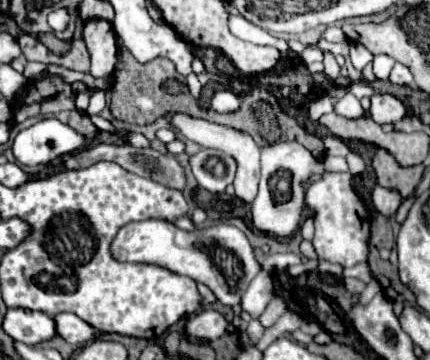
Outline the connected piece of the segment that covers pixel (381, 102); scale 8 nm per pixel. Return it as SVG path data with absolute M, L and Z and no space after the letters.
M376 93L372 95L370 99L370 109L368 109L368 115L370 119L374 119L378 125L384 125L384 123L396 123L400 121L404 115L406 115L406 107L400 99L396 99L394 95L388 95L388 93Z

